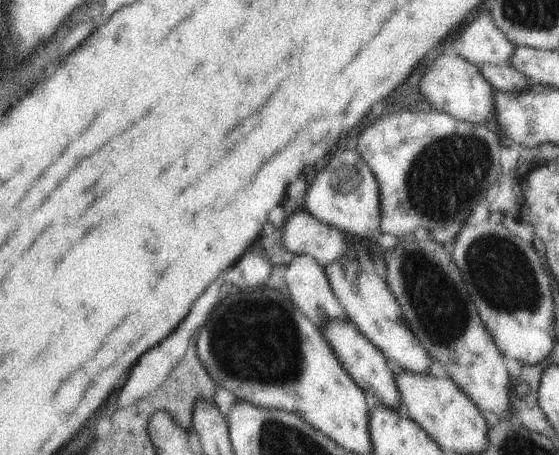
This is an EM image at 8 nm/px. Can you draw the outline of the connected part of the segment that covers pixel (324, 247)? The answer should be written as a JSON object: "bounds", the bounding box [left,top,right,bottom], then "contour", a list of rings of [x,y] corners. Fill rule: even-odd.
{"bounds":[282,213,354,266],"contour":[[[294,213],[284,229],[282,245],[294,255],[309,255],[318,265],[327,266],[350,251],[354,245],[344,233],[332,225],[318,221],[310,213]]]}

